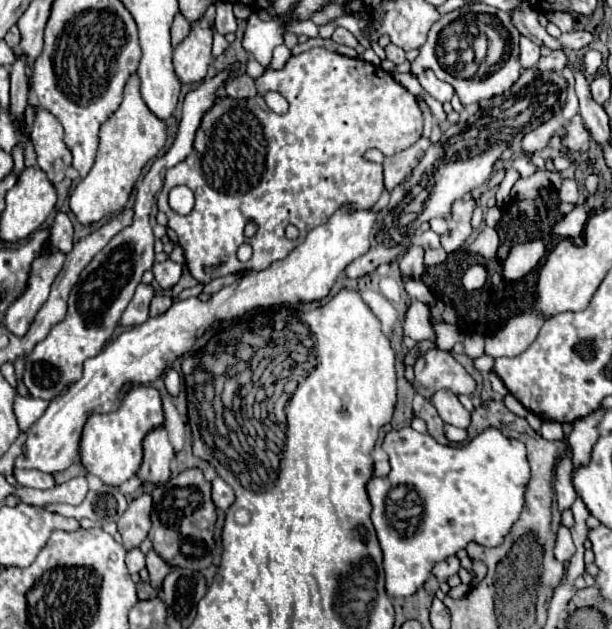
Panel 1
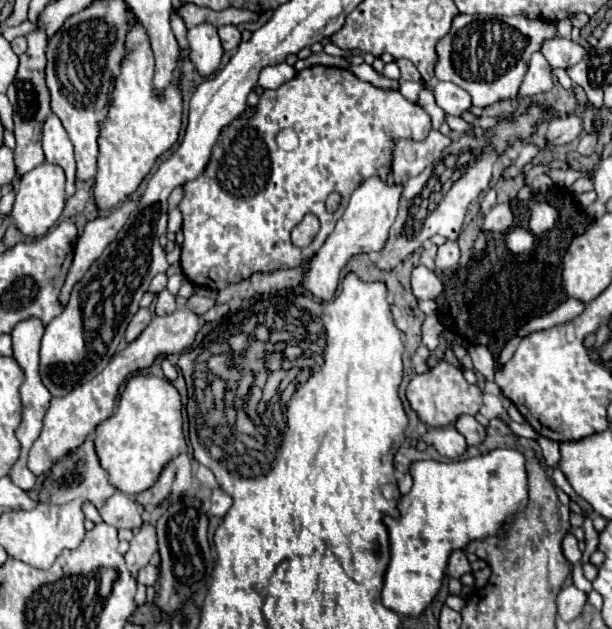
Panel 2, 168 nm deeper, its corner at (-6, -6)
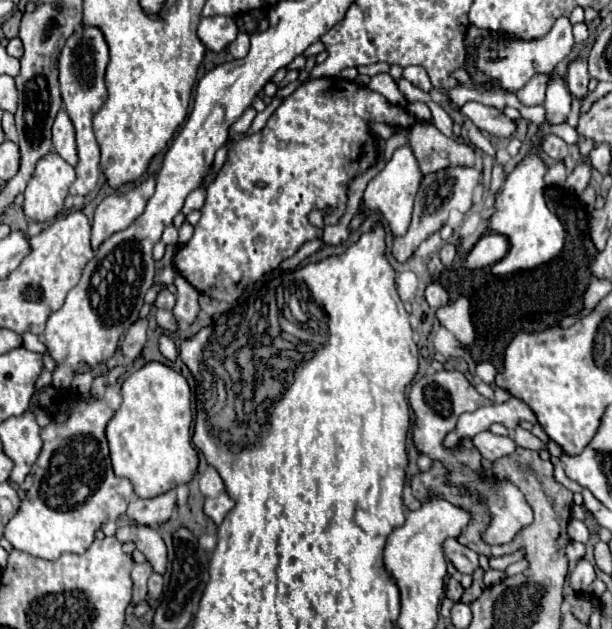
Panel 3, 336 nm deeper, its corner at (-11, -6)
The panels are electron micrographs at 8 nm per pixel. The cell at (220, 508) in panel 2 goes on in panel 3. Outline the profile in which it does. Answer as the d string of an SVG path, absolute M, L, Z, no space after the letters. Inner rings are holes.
M222 492L222 494L218 494L216 498L206 498L204 512L206 512L216 524L222 524L224 516L234 508L234 504L236 504L236 502L234 502L226 492Z

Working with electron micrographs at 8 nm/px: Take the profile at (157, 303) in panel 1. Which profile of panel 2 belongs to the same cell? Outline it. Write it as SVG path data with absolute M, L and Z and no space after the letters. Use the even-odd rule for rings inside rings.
M163 290L157 294L157 300L155 300L155 314L157 316L163 316L163 314L169 314L173 312L177 306L175 306L175 296L169 294L169 290Z

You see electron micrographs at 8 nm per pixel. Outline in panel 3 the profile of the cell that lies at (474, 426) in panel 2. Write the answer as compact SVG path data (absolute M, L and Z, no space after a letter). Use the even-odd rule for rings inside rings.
M488 430L476 434L476 436L472 438L472 442L474 442L476 450L482 454L482 458L486 460L486 462L482 462L484 466L490 466L496 458L506 456L506 454L514 452L514 448L516 448L514 440L510 440L510 438L506 438L506 436L496 436L496 434L488 432Z

